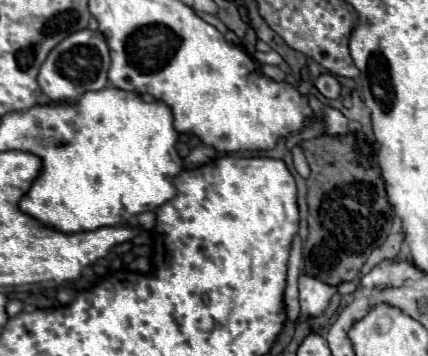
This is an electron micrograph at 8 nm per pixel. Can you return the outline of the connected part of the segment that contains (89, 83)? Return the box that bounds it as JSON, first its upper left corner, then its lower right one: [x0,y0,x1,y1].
[39,29,111,101]

